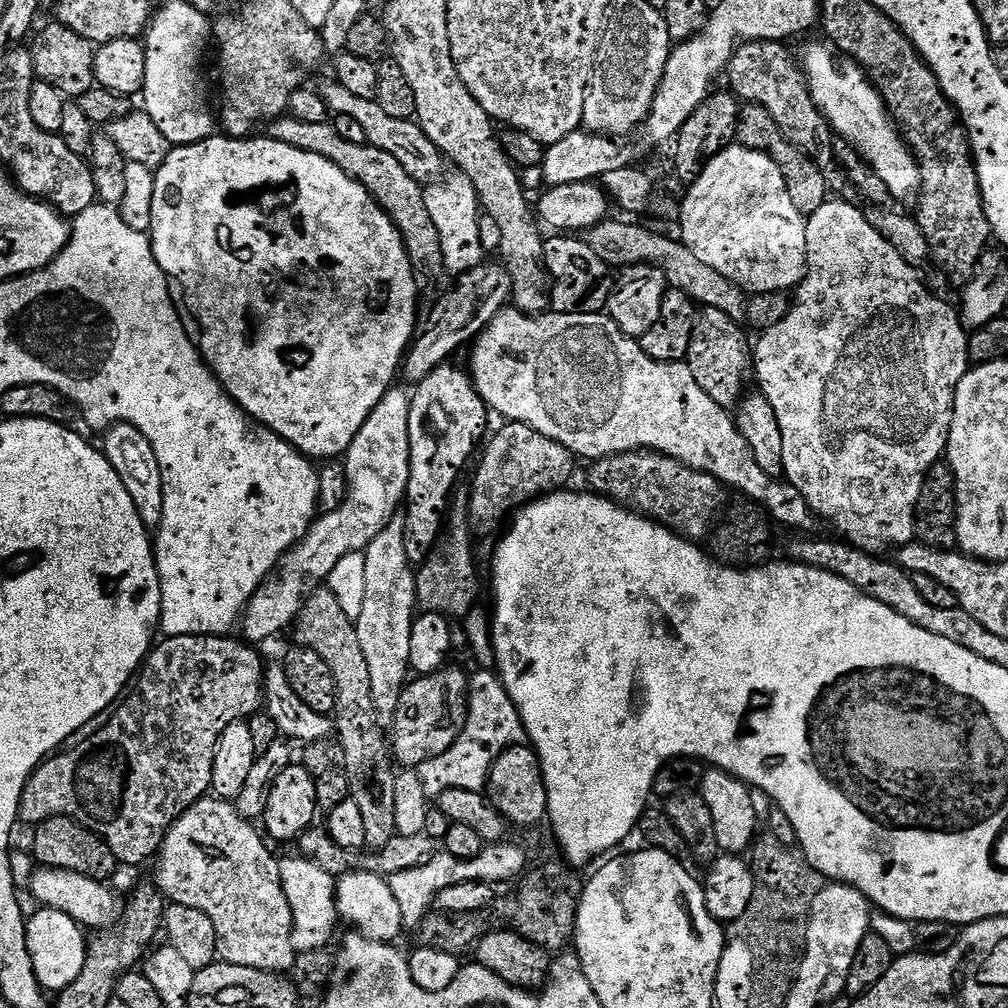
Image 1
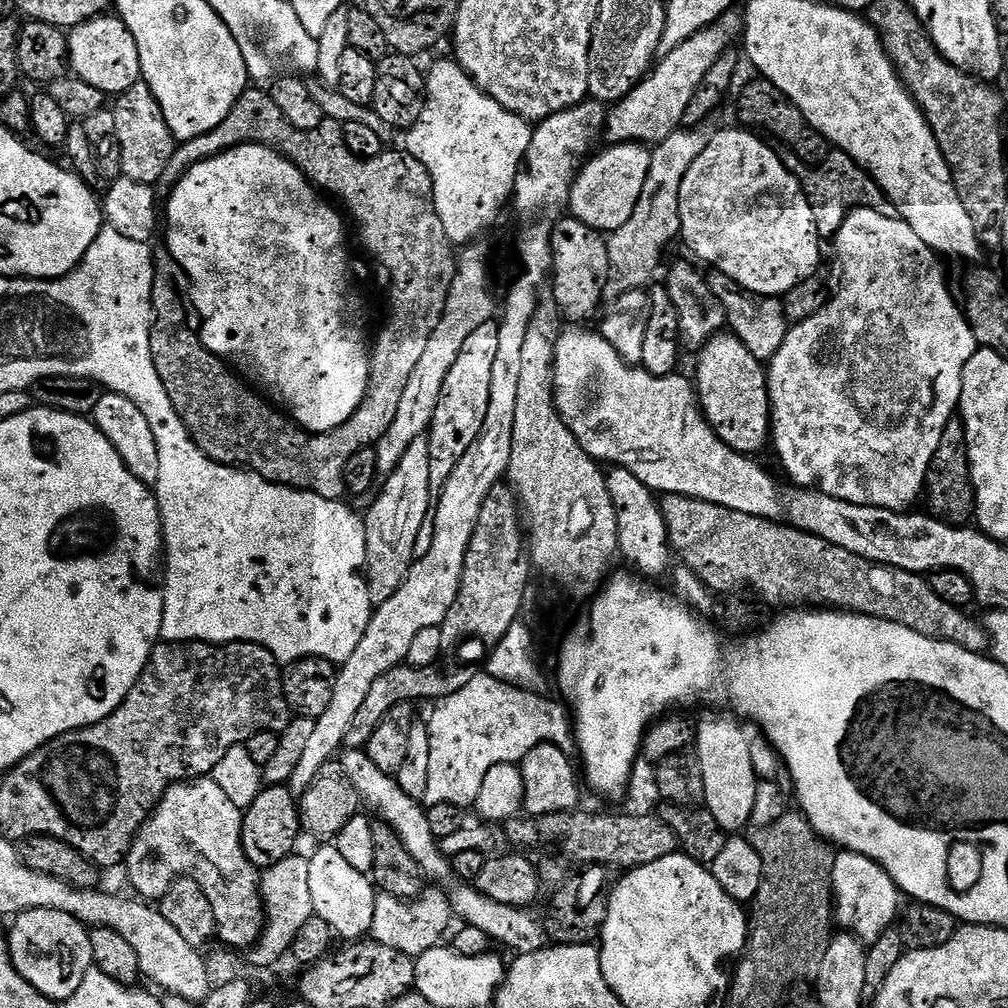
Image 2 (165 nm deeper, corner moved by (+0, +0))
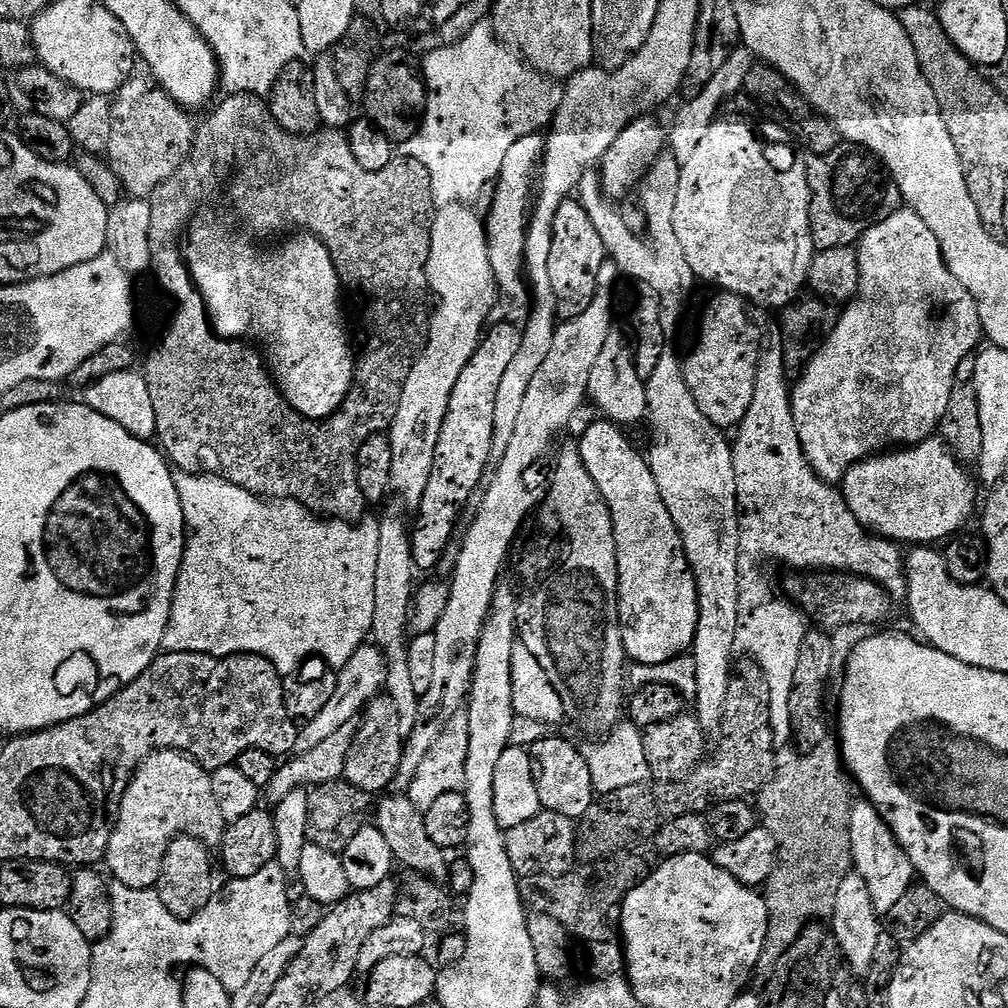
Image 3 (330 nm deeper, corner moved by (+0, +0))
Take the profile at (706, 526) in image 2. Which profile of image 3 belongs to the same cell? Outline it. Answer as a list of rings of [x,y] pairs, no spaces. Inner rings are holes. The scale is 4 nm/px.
[[[792,574],[785,582],[783,591],[791,597],[793,601],[800,600],[799,607],[803,609],[809,617],[816,616],[816,620],[821,629],[835,630],[845,628],[847,624],[866,624],[875,626],[880,624],[892,612],[894,601],[880,584],[875,584],[873,580],[868,580],[864,576],[854,576],[851,574],[812,574],[805,582],[800,574]]]

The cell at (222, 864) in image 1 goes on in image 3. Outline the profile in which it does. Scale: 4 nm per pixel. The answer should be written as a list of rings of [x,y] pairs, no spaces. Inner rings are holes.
[[[156,752],[153,756],[148,756],[137,768],[135,776],[128,783],[128,789],[126,794],[122,798],[120,803],[120,813],[116,819],[116,825],[114,830],[110,834],[110,846],[108,847],[108,855],[106,857],[106,865],[108,864],[107,871],[113,872],[115,883],[122,886],[130,886],[134,890],[146,890],[147,888],[155,889],[158,878],[162,874],[162,862],[164,861],[164,855],[166,850],[170,846],[170,842],[178,836],[192,836],[195,840],[201,840],[209,846],[219,846],[224,842],[224,830],[226,827],[226,821],[222,818],[222,810],[218,810],[218,801],[214,799],[214,786],[212,785],[212,778],[203,766],[196,763],[190,756],[184,755],[182,752]]]

